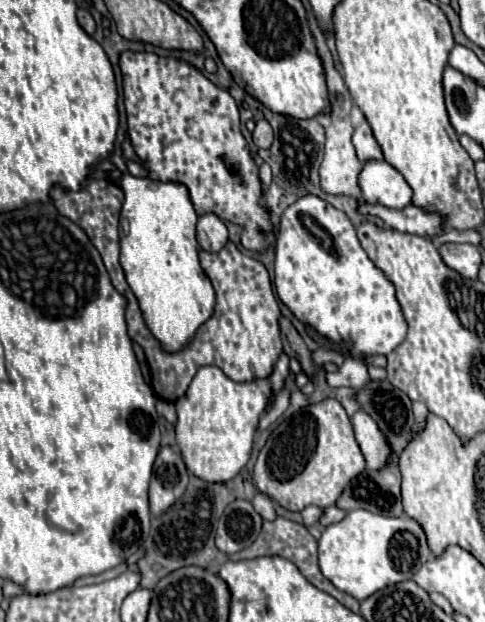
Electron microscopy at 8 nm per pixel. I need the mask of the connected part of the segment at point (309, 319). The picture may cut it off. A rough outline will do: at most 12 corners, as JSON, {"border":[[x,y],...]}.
{"border":[[307,194],[283,214],[275,290],[363,356],[407,336],[355,226]]}

